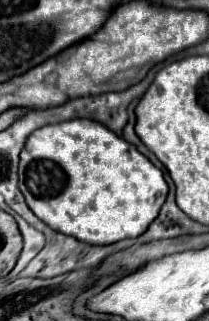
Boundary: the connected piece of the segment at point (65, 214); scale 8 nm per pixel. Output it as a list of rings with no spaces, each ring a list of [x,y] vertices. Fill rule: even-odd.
[[[72,119],[36,129],[20,153],[18,187],[32,213],[48,227],[92,245],[110,245],[142,235],[150,221],[158,217],[158,209],[162,207],[162,201],[166,201],[168,189],[162,171],[150,159],[132,143],[92,119]]]

